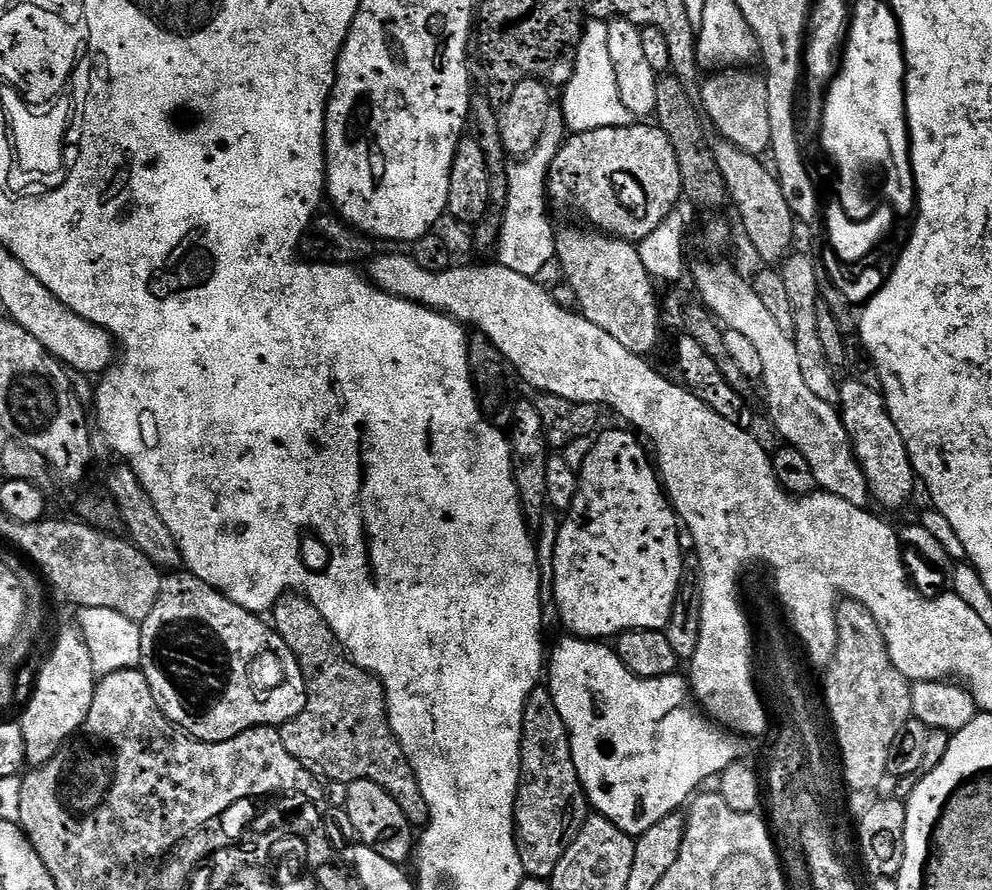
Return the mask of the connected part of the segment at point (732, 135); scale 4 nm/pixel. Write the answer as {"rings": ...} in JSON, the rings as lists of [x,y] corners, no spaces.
{"rings":[[[720,70],[709,75],[712,77],[703,81],[704,89],[700,96],[698,92],[698,100],[707,123],[711,127],[713,124],[723,139],[746,150],[751,156],[760,156],[772,147],[770,94],[767,79],[763,75],[755,76],[748,71],[752,70]]]}

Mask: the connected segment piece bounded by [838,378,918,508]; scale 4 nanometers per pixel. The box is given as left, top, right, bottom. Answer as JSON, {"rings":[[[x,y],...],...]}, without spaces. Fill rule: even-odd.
{"rings":[[[849,378],[838,388],[838,411],[840,421],[846,426],[848,437],[852,440],[852,449],[856,451],[856,460],[862,466],[868,479],[868,490],[873,501],[884,508],[900,508],[918,488],[916,472],[912,469],[910,454],[898,426],[888,413],[884,393],[880,388],[866,386],[861,380]]]}

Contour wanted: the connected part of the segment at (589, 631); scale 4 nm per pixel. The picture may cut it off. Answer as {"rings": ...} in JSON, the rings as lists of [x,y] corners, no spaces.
{"rings":[[[624,430],[628,432],[608,432],[605,436],[597,435],[595,437],[592,449],[590,450],[590,458],[586,458],[586,462],[578,469],[578,475],[580,481],[578,482],[578,492],[574,494],[574,502],[568,508],[566,515],[559,521],[559,532],[557,534],[557,545],[554,546],[554,598],[557,599],[558,610],[561,612],[560,623],[564,628],[568,627],[573,637],[583,638],[585,640],[595,640],[597,642],[607,641],[609,638],[615,638],[622,632],[629,632],[630,630],[638,630],[639,628],[645,628],[646,630],[663,630],[668,627],[670,622],[670,614],[674,610],[676,605],[676,597],[680,595],[682,591],[682,585],[680,585],[680,579],[684,576],[684,552],[680,549],[680,532],[682,536],[682,528],[678,523],[678,517],[676,511],[672,509],[672,503],[668,501],[668,493],[664,490],[664,485],[658,475],[657,469],[654,467],[653,457],[643,448],[641,437],[637,435],[635,431]]]}

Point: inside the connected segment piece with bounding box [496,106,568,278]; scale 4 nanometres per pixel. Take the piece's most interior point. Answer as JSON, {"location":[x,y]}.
{"location":[527,244]}

